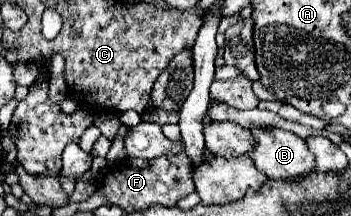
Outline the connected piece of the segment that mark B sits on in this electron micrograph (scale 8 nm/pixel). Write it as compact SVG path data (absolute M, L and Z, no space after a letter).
M253 126L251 134L255 138L255 150L249 156L269 178L287 180L313 172L315 158L297 134L263 126Z

